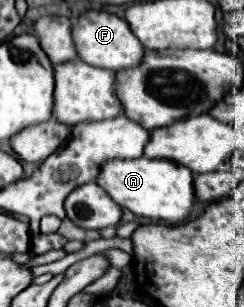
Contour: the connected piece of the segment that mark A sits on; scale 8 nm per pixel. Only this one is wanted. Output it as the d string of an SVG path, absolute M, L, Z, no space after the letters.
M141 156L141 160L113 160L113 164L105 164L105 168L101 168L101 176L97 176L95 182L105 188L105 192L109 192L123 210L131 210L137 216L147 216L167 224L179 224L191 218L195 204L193 174L181 164L149 160L145 156Z

